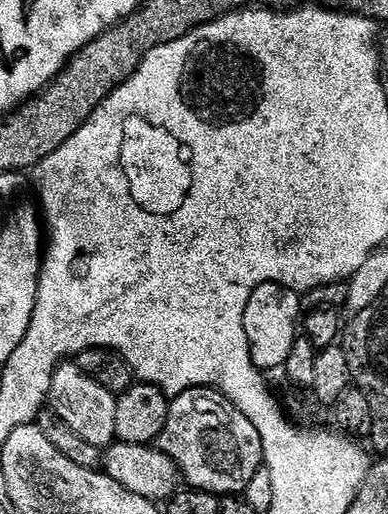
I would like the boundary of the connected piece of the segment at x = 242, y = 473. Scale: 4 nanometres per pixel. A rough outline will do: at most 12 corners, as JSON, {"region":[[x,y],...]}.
{"region":[[216,389],[173,398],[156,448],[189,488],[245,494],[256,427]]}

